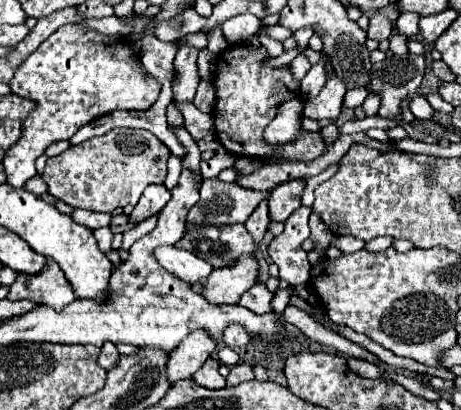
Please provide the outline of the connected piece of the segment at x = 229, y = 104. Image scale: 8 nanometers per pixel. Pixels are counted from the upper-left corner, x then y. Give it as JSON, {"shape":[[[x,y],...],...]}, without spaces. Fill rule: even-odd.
{"shape":[[[235,44],[229,46],[225,52],[221,52],[215,60],[217,66],[217,104],[215,104],[215,132],[219,142],[237,156],[257,156],[263,162],[269,162],[275,158],[275,154],[283,156],[281,160],[313,160],[317,158],[317,154],[323,152],[325,142],[317,136],[317,134],[305,134],[303,138],[299,138],[293,144],[287,144],[285,150],[283,148],[271,148],[267,142],[263,142],[263,130],[267,128],[267,124],[275,118],[275,110],[281,102],[291,100],[291,98],[299,98],[299,82],[293,78],[293,74],[289,72],[289,68],[265,68],[261,66],[261,60],[267,58],[263,48],[257,50],[249,50],[249,46],[245,44]]]}

